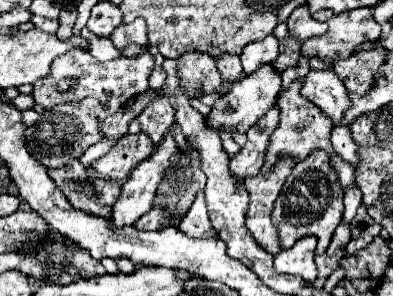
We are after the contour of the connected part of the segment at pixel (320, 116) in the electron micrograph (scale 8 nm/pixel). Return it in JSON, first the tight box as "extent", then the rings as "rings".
{"extent":[261,82,355,188],"rings":[[[293,82],[289,90],[283,90],[283,92],[279,94],[277,106],[281,108],[281,122],[279,122],[277,130],[271,134],[269,148],[267,148],[267,156],[265,156],[265,164],[263,164],[261,172],[269,172],[281,156],[295,156],[295,158],[299,158],[299,160],[305,160],[305,156],[309,156],[309,152],[325,150],[325,152],[329,152],[329,158],[331,158],[333,168],[337,168],[337,180],[339,180],[341,188],[353,186],[353,184],[355,184],[353,166],[351,166],[349,162],[341,160],[341,156],[339,156],[339,154],[333,150],[333,146],[331,146],[333,122],[321,112],[321,108],[317,108],[313,102],[305,100],[305,98],[299,94],[299,90],[301,90],[301,82]]]}

